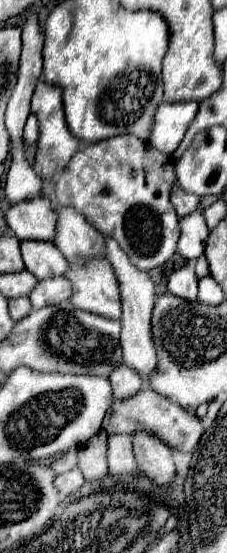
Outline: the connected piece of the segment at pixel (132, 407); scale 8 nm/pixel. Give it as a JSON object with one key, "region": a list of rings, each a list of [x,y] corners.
{"region":[[[146,385],[136,395],[114,401],[102,421],[102,429],[106,433],[136,433],[136,429],[146,429],[146,431],[152,431],[156,437],[160,437],[166,445],[184,453],[192,451],[204,433],[204,425],[194,413],[180,409],[180,405],[176,405],[174,401],[168,401],[166,397],[156,395]]]}

